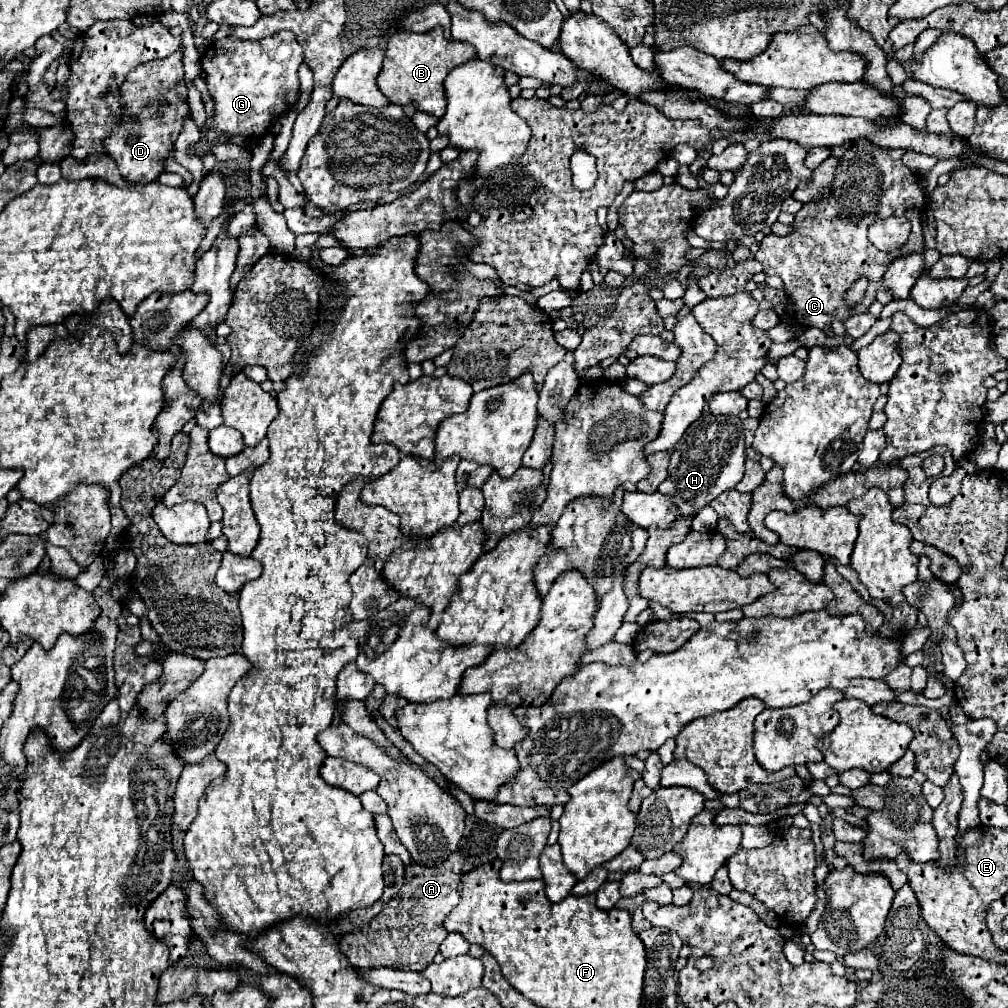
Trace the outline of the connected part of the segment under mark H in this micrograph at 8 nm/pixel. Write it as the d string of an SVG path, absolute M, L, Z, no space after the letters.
M704 415L688 427L684 439L676 447L676 451L672 451L668 477L660 483L658 493L672 499L672 503L678 507L678 519L692 517L720 493L736 487L744 473L744 461L746 451L742 421L736 417Z

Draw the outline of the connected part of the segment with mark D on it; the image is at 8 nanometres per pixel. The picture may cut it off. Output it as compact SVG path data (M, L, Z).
M178 49L170 57L138 65L120 87L126 113L116 135L108 137L108 143L112 143L112 159L116 161L120 175L134 185L152 183L164 171L164 161L182 129L182 119L190 113L188 105L184 105L174 91L174 83L182 75L182 51Z

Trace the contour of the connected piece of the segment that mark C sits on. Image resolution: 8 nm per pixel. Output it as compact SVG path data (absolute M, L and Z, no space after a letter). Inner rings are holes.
M856 139L840 157L828 195L804 203L796 213L792 235L788 233L778 237L768 233L762 239L754 257L764 265L766 275L778 275L784 281L786 297L794 307L794 325L802 329L818 327L826 333L830 331L832 321L846 321L850 315L866 313L876 299L880 279L888 265L898 257L924 249L922 213L928 207L928 199L922 189L920 175L902 163L904 153L904 149L884 149L868 139ZM892 215L910 219L910 241L894 253L878 251L866 237L868 227L874 221ZM858 277L868 277L870 285L864 301L856 309L848 309L842 295Z

